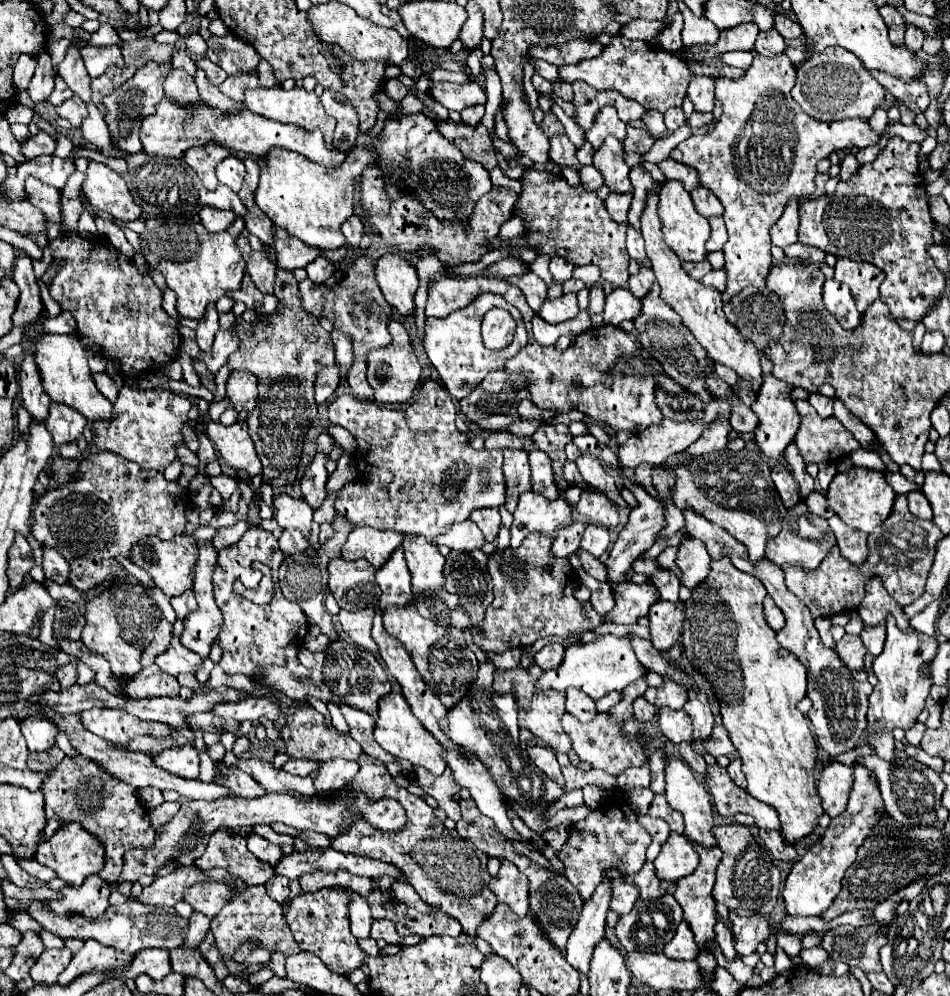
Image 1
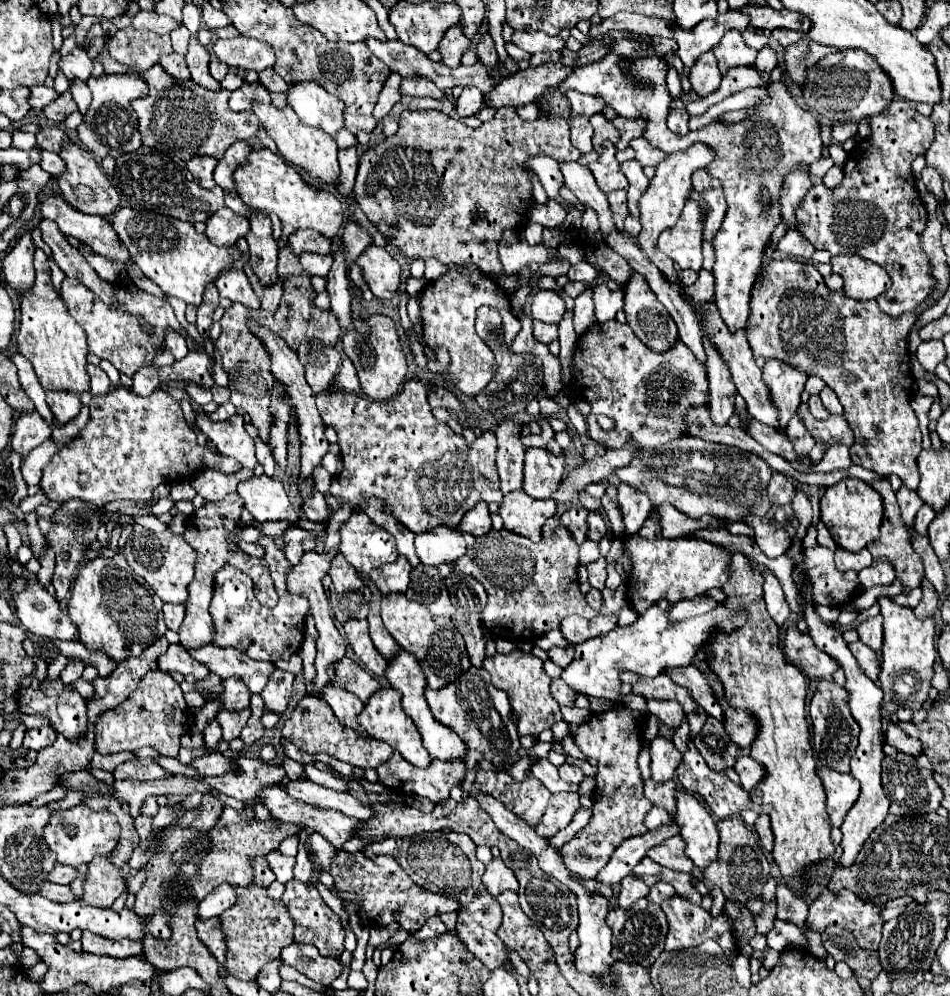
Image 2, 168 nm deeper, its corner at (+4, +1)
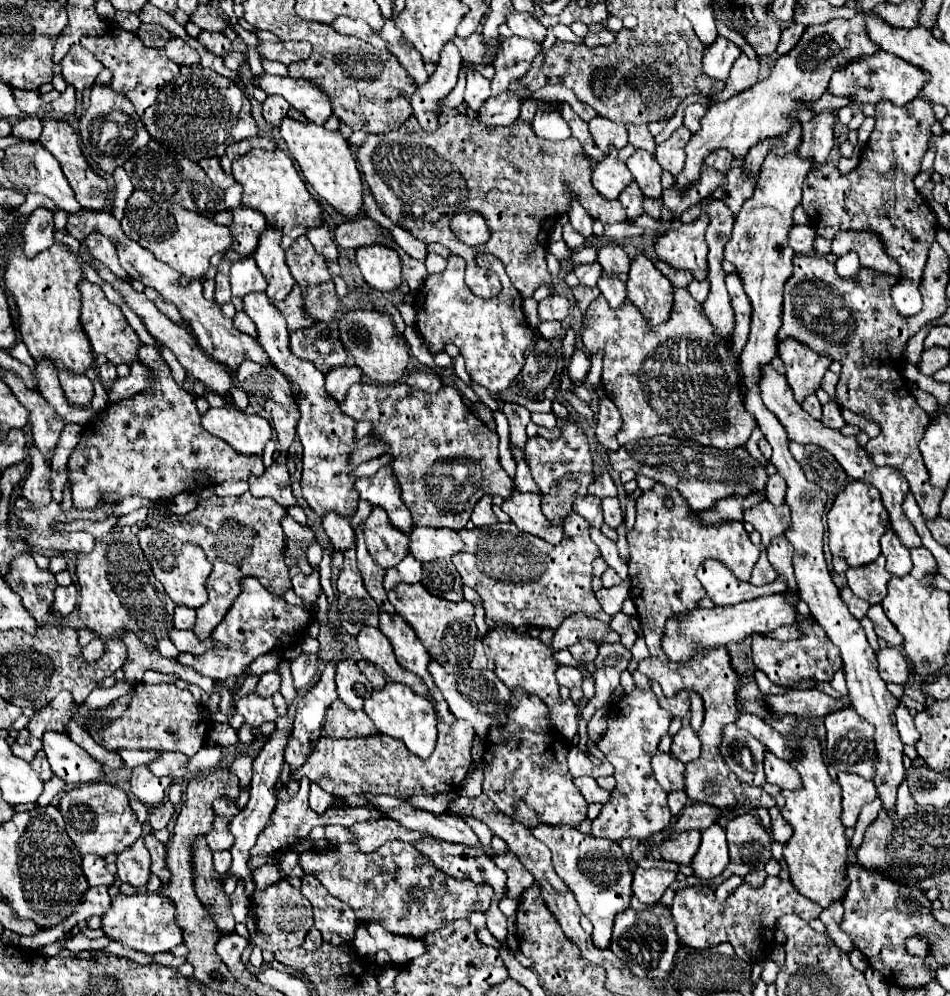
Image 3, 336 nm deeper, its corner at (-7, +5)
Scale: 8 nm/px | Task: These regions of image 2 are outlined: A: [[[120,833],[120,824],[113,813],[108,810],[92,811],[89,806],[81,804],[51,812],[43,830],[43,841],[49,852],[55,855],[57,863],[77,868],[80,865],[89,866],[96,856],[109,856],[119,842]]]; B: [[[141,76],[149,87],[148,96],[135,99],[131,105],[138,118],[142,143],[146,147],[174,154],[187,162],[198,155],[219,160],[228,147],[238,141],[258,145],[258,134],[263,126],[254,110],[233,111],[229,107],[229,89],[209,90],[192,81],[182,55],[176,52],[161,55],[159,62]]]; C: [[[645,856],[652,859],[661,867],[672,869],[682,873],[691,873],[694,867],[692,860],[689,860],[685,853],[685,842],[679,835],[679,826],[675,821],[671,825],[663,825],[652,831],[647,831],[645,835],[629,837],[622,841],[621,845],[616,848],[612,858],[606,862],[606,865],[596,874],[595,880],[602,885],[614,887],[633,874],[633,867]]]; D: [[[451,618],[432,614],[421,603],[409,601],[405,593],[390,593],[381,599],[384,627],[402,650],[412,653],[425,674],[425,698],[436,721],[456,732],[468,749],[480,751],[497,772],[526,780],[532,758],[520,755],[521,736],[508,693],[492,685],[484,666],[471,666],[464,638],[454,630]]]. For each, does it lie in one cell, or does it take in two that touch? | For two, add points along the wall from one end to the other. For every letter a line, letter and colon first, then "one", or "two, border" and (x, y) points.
A: one
B: two, border (159, 61), (159, 64), (171, 76), (178, 79), (189, 78)
C: two, border (678, 834), (655, 844), (645, 853), (646, 855)
D: two, border (470, 665), (459, 677), (442, 688), (427, 688)

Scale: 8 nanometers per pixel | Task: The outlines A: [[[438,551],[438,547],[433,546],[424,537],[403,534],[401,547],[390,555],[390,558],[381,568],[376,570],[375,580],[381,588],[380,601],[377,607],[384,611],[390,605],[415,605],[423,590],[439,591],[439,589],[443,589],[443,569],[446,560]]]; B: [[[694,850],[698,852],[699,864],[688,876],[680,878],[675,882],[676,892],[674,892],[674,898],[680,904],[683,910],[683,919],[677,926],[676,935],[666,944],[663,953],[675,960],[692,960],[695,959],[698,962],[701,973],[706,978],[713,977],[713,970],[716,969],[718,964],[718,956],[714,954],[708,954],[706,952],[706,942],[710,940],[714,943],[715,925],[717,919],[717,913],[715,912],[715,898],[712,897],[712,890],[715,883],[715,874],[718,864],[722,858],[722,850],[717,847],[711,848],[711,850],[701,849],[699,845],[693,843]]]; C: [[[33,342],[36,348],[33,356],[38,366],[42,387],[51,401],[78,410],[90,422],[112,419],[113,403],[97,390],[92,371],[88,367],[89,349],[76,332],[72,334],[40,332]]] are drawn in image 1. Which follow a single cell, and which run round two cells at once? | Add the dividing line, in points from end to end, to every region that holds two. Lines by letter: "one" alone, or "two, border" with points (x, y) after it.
A: two, border (400, 548), (403, 550), (404, 560), (410, 575), (413, 592), (413, 598), (410, 603)
B: two, border (682, 919), (687, 922), (693, 933), (694, 940), (700, 948), (700, 952), (694, 958)
C: one

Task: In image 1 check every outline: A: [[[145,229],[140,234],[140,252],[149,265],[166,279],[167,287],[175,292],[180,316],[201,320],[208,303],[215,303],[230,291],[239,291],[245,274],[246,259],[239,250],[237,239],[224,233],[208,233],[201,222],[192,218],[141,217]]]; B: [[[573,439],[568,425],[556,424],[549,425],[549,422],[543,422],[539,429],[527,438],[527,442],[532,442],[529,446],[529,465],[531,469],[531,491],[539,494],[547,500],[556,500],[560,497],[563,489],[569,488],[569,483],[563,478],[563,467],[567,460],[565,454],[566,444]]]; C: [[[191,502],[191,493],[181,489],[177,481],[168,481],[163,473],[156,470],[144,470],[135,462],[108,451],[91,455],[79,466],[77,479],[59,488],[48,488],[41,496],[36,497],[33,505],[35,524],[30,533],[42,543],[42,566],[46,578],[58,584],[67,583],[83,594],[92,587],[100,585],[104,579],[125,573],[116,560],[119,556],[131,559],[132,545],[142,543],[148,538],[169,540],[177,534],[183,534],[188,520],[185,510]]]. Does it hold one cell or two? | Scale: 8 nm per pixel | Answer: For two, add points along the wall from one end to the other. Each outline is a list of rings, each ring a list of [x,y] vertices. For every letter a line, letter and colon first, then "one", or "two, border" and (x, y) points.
A: one
B: two, border (530, 450), (539, 448), (549, 457), (552, 462), (556, 483), (562, 489)
C: two, border (43, 547), (46, 545), (54, 548), (69, 565), (67, 582)

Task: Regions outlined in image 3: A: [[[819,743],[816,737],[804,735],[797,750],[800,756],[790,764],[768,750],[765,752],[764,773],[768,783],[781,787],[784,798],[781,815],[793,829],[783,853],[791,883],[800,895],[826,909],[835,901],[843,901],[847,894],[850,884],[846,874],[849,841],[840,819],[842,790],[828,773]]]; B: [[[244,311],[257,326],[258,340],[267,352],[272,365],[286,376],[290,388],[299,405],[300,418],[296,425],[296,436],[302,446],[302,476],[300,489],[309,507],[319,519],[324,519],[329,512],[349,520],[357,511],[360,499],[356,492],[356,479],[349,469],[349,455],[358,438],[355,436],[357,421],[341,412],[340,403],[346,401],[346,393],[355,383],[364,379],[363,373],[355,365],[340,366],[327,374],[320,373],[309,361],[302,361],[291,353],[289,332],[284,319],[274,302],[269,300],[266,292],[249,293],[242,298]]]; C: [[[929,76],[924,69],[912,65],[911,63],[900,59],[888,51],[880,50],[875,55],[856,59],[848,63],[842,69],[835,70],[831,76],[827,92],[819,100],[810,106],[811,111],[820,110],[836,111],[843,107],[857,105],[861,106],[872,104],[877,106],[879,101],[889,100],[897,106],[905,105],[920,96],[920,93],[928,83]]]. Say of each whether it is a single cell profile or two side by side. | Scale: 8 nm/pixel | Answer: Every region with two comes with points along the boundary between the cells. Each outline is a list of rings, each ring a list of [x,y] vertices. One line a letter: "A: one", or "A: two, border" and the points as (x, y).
A: two, border (789, 764), (798, 773), (801, 786), (795, 789), (782, 790)
B: two, border (325, 374), (325, 389), (339, 403)
C: two, border (827, 92), (835, 95), (846, 95), (853, 104)

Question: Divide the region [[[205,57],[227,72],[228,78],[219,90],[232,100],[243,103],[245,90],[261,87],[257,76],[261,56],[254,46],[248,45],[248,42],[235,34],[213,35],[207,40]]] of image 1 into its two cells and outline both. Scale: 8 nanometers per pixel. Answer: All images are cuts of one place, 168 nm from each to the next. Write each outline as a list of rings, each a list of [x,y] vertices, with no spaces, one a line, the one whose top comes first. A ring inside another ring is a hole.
[[[235,34],[215,36],[207,40],[205,57],[220,66],[230,76],[257,73],[261,56],[254,46]]]
[[[257,73],[230,76],[220,85],[219,90],[236,102],[245,100],[245,90],[261,87]]]

